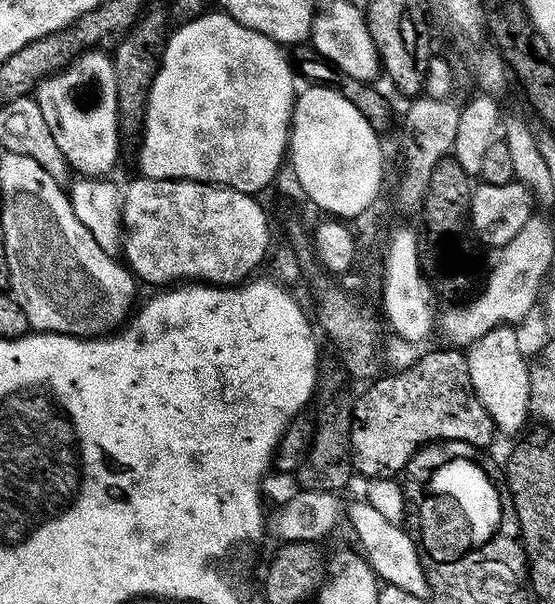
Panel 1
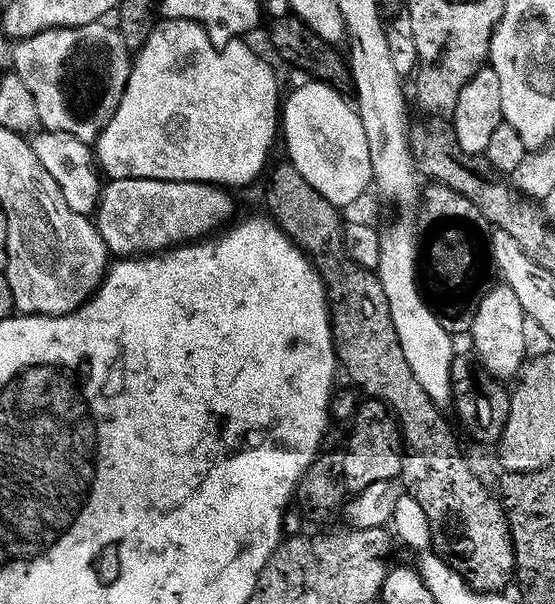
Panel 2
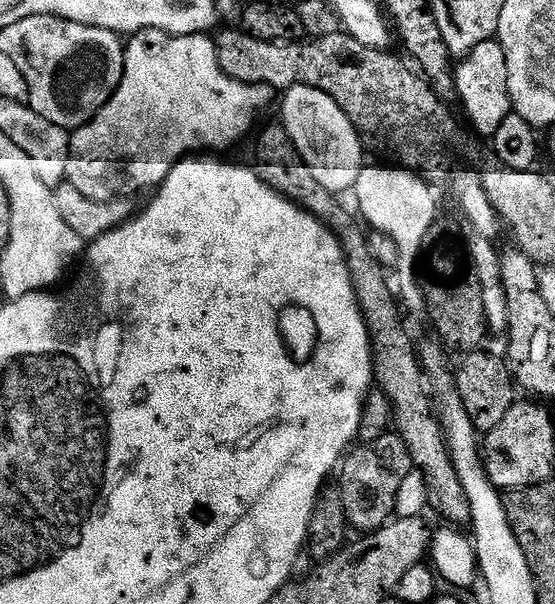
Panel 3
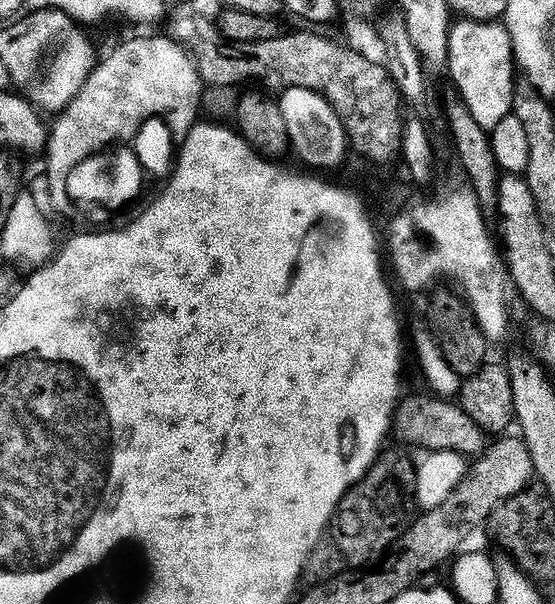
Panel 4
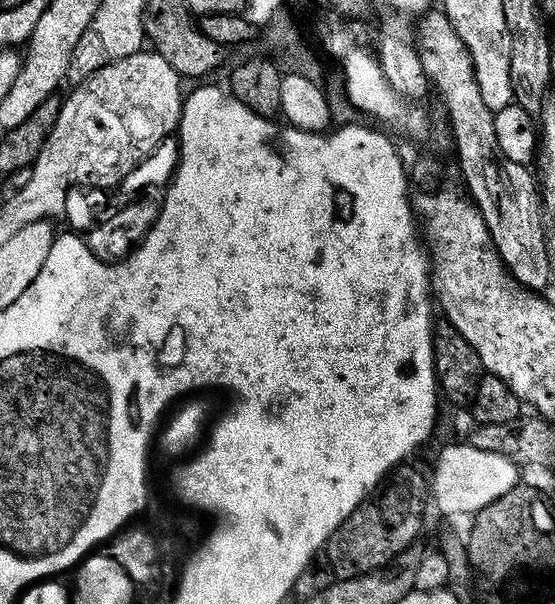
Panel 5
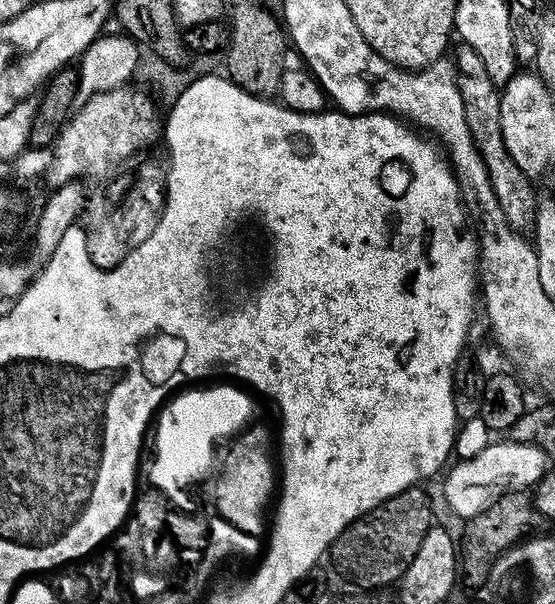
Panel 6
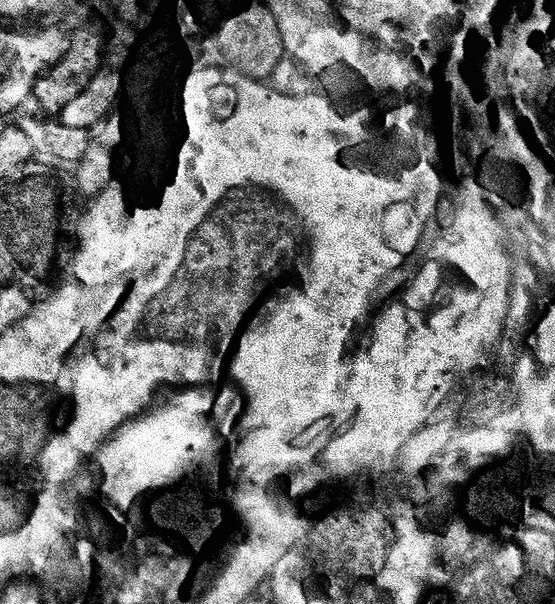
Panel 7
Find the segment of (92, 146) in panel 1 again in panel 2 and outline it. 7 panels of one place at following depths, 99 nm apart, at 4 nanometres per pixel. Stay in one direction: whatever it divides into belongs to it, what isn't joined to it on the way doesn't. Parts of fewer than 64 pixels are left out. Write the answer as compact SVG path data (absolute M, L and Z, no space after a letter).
M97 22L94 24L79 24L73 28L46 28L41 32L35 32L32 36L22 36L15 41L16 44L12 48L12 64L14 72L21 76L22 81L26 84L30 93L34 96L34 104L37 106L39 127L49 132L60 132L74 139L83 140L85 142L95 141L96 137L100 135L100 131L106 126L106 122L110 122L110 118L115 114L118 102L122 98L122 94L126 90L126 82L128 75L132 73L132 61L130 51L123 44L117 29L110 26L107 28L107 23Z

